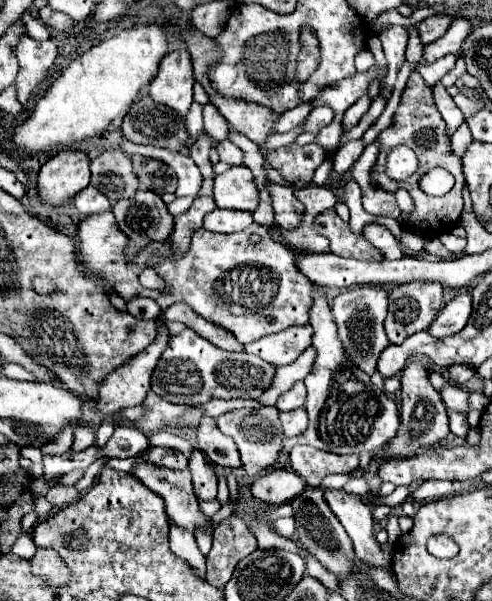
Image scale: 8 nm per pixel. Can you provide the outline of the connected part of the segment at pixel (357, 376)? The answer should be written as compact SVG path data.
M316 288L314 306L310 310L310 326L314 328L312 346L316 350L314 366L304 378L308 390L304 408L308 412L310 424L302 436L283 439L284 449L288 451L297 444L308 444L324 452L354 454L386 446L400 428L398 408L394 400L374 388L370 376L366 376L364 372L352 372L352 366L346 360L342 344L336 336L336 322L328 308L324 288Z

